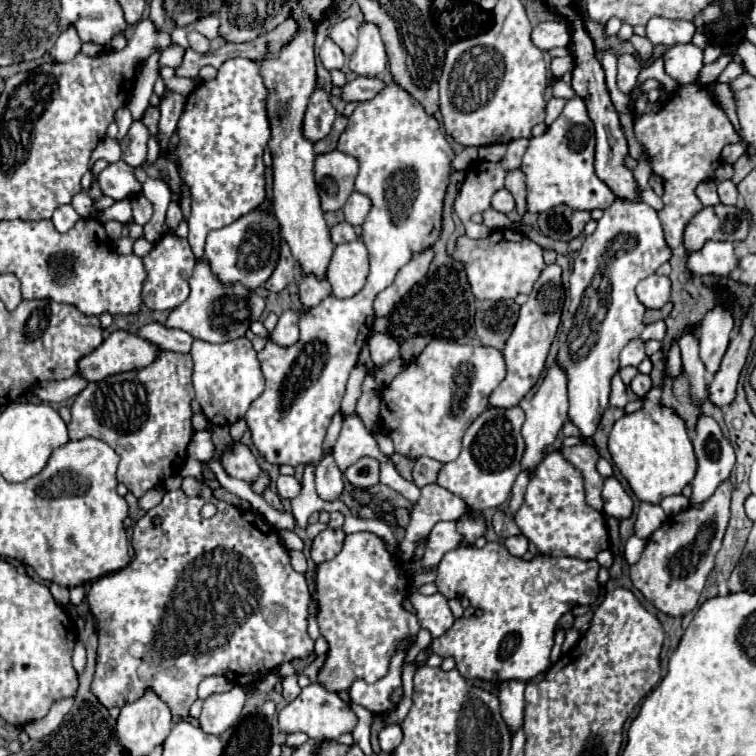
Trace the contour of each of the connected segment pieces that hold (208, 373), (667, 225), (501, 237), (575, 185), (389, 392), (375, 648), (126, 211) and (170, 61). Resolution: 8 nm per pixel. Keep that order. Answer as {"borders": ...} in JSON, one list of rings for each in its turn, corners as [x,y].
{"borders":[[[[238,338],[222,344],[210,344],[202,340],[192,342],[192,386],[196,390],[196,400],[202,406],[204,416],[214,426],[230,426],[244,418],[244,412],[264,392],[264,374],[260,372],[260,362],[248,338]]],[[[700,84],[680,86],[672,98],[656,114],[644,114],[634,124],[636,140],[642,142],[650,156],[650,166],[656,176],[664,182],[662,202],[664,208],[658,212],[664,228],[664,240],[674,250],[682,244],[682,234],[690,218],[702,210],[702,202],[694,194],[700,182],[714,180],[714,172],[720,166],[720,152],[726,144],[740,142],[738,132],[726,118],[724,110],[716,104],[712,92],[704,92]]],[[[496,230],[484,240],[472,240],[468,236],[462,236],[452,256],[464,262],[472,292],[480,300],[484,298],[486,300],[506,300],[506,298],[516,298],[518,294],[530,294],[534,282],[538,280],[544,268],[542,248],[516,230],[510,230],[510,240],[506,238],[502,230]]],[[[576,96],[566,102],[562,114],[544,136],[530,140],[524,154],[522,172],[526,174],[528,212],[540,214],[558,204],[568,204],[574,210],[604,210],[616,200],[614,192],[596,176],[594,144],[594,124],[586,112],[584,100]]],[[[432,340],[424,352],[412,362],[406,364],[404,372],[400,372],[388,386],[380,390],[380,426],[394,442],[394,452],[408,458],[428,456],[442,464],[448,464],[458,458],[460,444],[466,428],[482,414],[488,406],[488,396],[492,390],[504,380],[506,366],[500,350],[490,346],[462,346],[446,340]]],[[[372,532],[348,534],[342,552],[328,562],[318,564],[318,626],[328,640],[328,658],[318,682],[330,692],[348,690],[356,678],[374,684],[388,672],[390,656],[400,640],[416,638],[420,624],[414,614],[402,608],[408,594],[408,578],[398,576],[394,558],[386,552],[382,540]]],[[[130,200],[116,201],[110,208],[98,212],[98,220],[100,220],[102,224],[104,224],[104,222],[110,222],[110,220],[118,220],[118,222],[126,224],[130,218],[132,218]]],[[[172,42],[172,44],[162,52],[162,56],[160,56],[160,66],[178,68],[178,66],[182,64],[182,58],[184,58],[184,48]]]]}

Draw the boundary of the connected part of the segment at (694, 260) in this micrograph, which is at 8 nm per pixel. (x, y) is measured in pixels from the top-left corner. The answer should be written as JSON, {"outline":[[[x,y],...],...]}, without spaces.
{"outline":[[[706,242],[702,250],[692,252],[688,256],[688,270],[696,276],[714,274],[728,276],[738,266],[738,258],[734,256],[734,246],[730,242]]]}

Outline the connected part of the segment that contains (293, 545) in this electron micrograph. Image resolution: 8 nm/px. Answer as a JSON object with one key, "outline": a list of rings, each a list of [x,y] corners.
{"outline":[[[280,530],[278,536],[280,536],[280,542],[284,544],[284,548],[288,548],[288,550],[302,550],[304,548],[302,540],[292,530]]]}

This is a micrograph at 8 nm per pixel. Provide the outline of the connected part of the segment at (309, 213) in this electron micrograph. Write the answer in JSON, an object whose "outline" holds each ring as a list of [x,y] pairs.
{"outline":[[[310,16],[298,26],[298,32],[288,44],[282,46],[278,56],[254,60],[260,66],[264,86],[268,88],[266,112],[270,120],[270,142],[272,152],[272,172],[274,172],[274,214],[280,222],[282,238],[288,242],[294,258],[300,262],[306,274],[316,274],[318,278],[326,276],[328,262],[334,252],[330,240],[330,230],[322,216],[320,198],[314,182],[314,142],[304,138],[302,122],[308,108],[308,100],[316,90],[316,66],[314,66],[314,22]]]}

